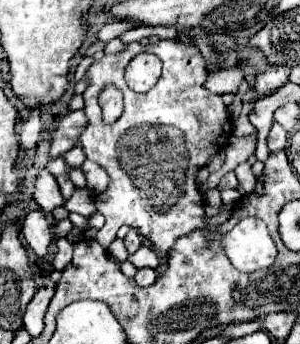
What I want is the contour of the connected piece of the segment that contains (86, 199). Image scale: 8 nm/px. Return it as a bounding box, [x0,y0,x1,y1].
[64,189,96,217]

